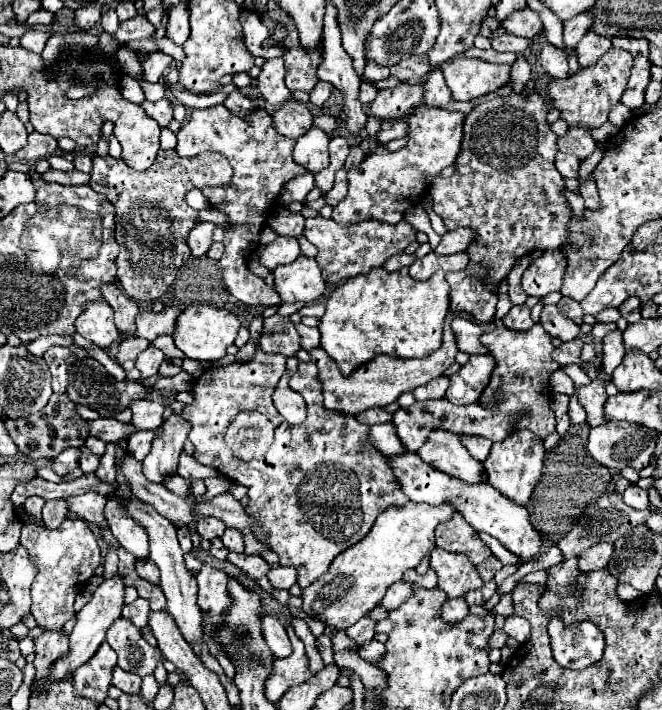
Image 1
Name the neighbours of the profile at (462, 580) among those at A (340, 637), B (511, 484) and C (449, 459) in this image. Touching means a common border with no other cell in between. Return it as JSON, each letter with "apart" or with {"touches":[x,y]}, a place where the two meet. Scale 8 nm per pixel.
{"A":"apart","B":"apart","C":"apart"}

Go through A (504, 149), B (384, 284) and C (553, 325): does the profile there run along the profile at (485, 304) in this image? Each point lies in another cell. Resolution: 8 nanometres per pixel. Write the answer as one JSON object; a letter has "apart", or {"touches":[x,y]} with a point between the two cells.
{"A":{"touches":[482,280]},"B":{"touches":[448,291]},"C":"apart"}

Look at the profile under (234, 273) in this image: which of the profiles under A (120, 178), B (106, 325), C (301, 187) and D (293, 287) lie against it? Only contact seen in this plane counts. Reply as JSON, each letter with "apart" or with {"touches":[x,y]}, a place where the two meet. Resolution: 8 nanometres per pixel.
{"A":{"touches":[211,151]},"B":"apart","C":{"touches":[288,181]},"D":{"touches":[279,295]}}

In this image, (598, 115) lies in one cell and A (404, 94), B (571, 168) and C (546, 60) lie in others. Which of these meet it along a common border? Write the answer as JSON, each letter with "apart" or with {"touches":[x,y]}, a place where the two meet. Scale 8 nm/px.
{"A":"apart","B":"apart","C":{"touches":[561,78]}}

